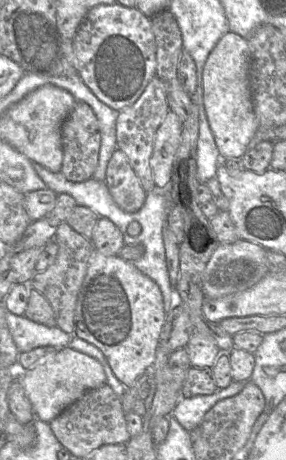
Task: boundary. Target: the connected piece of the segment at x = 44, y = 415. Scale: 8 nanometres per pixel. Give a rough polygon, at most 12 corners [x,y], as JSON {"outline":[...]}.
{"outline":[[60,348],[20,382],[50,423],[107,383],[95,358]]}

